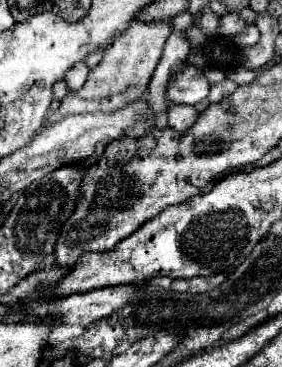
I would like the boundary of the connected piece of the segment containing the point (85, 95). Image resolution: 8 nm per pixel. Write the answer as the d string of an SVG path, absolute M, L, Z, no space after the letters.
M133 21L117 41L105 47L101 63L89 71L85 85L79 91L69 91L67 97L61 101L61 105L55 111L51 111L45 117L45 121L59 121L71 113L95 113L95 111L111 113L143 99L147 95L147 85L159 63L163 45L169 35L171 35L169 21L163 23Z

